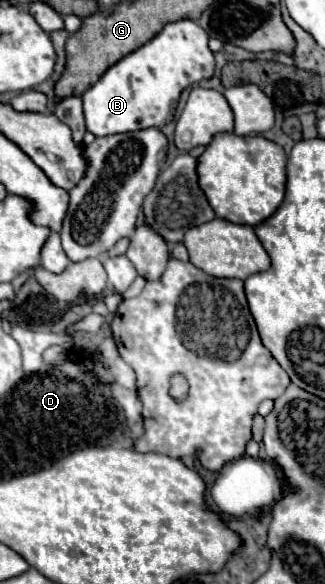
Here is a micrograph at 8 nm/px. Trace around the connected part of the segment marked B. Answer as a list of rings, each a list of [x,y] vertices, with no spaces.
[[[182,19],[182,21],[168,23],[162,29],[162,33],[158,33],[154,39],[150,39],[146,45],[138,47],[124,59],[120,59],[92,87],[84,91],[82,101],[84,101],[86,129],[94,133],[96,137],[112,135],[112,133],[130,133],[130,131],[140,131],[148,127],[162,129],[174,119],[180,93],[192,83],[210,79],[214,75],[214,67],[216,67],[214,53],[210,53],[208,49],[208,33],[196,21]]]

